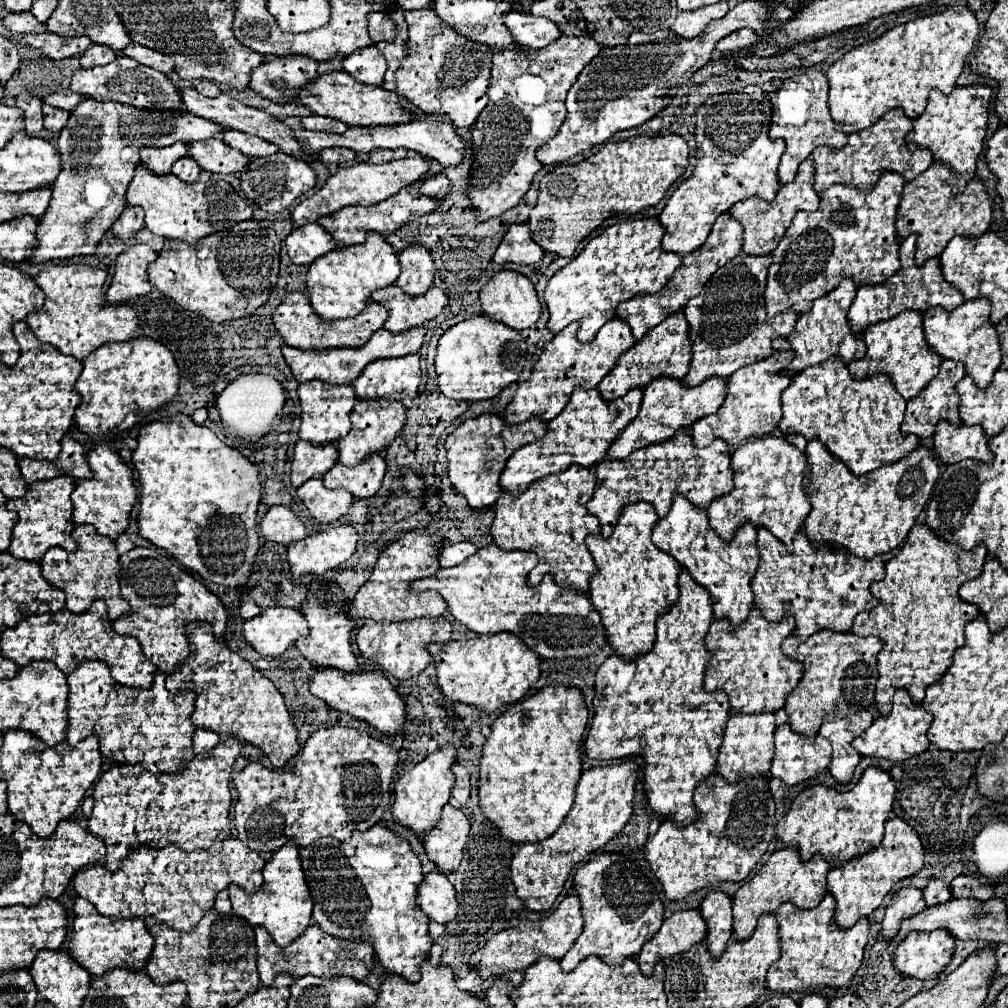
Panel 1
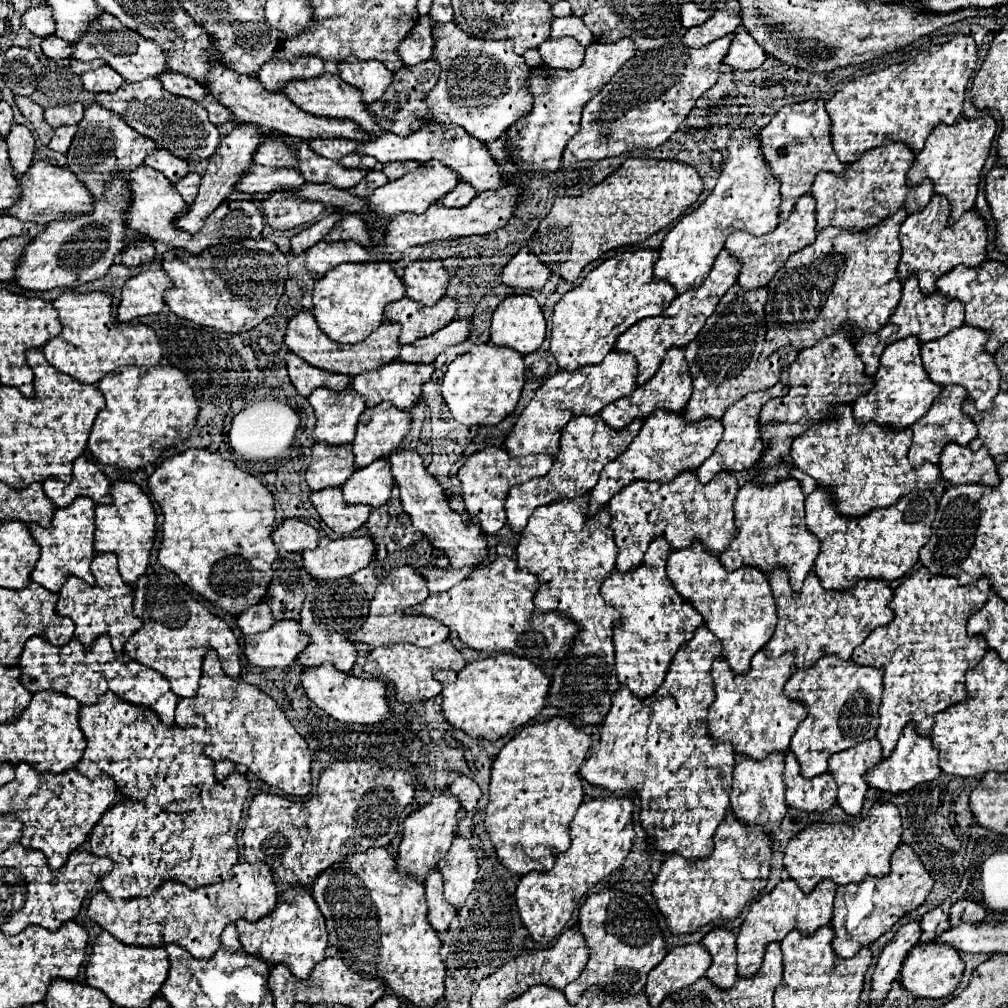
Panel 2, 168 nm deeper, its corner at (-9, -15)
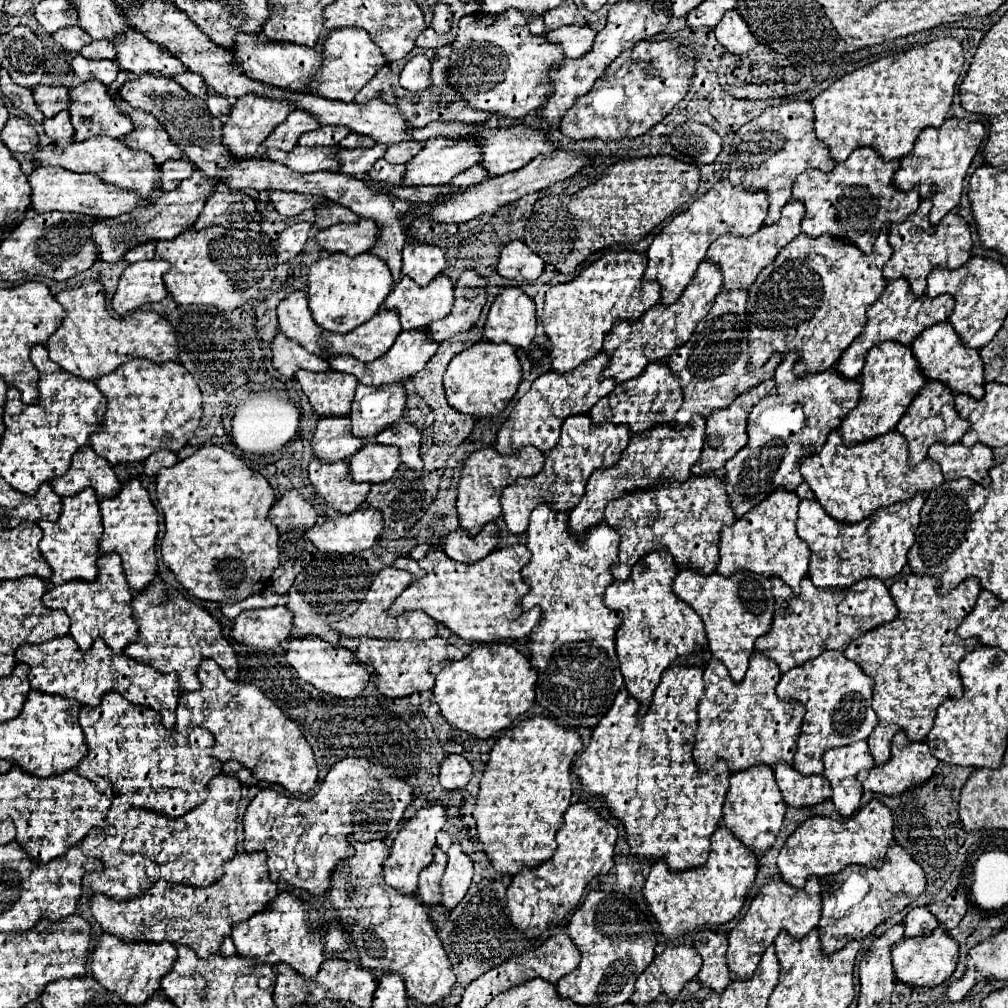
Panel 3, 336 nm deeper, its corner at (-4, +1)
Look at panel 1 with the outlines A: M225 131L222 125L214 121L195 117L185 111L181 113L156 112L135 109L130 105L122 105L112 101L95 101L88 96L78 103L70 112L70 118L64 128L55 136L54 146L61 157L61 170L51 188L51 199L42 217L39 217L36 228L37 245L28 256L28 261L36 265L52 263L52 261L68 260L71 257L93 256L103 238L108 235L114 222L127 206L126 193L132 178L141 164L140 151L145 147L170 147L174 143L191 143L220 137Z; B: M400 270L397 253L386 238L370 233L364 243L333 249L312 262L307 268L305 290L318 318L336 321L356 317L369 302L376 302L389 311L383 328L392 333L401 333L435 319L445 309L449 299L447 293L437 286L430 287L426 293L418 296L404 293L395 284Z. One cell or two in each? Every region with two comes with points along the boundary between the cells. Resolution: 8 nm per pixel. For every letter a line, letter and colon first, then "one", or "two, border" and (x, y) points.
A: one
B: two, border (394, 284), (388, 284), (375, 290), (370, 295), (371, 301)

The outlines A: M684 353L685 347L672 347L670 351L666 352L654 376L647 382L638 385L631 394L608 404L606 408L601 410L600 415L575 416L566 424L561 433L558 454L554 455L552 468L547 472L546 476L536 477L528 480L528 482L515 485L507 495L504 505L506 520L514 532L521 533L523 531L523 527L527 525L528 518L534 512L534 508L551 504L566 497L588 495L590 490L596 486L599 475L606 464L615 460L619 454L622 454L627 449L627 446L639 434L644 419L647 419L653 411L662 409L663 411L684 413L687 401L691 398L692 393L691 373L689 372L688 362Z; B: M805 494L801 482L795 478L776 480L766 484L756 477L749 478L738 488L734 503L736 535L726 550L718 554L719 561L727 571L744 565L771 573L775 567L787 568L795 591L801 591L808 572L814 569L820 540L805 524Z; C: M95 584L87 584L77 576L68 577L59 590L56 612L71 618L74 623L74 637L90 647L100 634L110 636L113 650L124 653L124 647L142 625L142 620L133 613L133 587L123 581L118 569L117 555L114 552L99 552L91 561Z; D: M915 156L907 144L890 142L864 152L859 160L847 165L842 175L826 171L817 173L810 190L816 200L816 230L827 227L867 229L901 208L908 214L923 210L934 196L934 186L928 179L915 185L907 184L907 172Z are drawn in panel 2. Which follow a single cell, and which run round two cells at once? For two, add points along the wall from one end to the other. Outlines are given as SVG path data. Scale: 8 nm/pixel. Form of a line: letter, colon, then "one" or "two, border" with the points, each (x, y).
A: two, border (600, 415), (608, 426), (617, 429), (626, 426), (634, 418), (643, 419)
B: one
C: one
D: one

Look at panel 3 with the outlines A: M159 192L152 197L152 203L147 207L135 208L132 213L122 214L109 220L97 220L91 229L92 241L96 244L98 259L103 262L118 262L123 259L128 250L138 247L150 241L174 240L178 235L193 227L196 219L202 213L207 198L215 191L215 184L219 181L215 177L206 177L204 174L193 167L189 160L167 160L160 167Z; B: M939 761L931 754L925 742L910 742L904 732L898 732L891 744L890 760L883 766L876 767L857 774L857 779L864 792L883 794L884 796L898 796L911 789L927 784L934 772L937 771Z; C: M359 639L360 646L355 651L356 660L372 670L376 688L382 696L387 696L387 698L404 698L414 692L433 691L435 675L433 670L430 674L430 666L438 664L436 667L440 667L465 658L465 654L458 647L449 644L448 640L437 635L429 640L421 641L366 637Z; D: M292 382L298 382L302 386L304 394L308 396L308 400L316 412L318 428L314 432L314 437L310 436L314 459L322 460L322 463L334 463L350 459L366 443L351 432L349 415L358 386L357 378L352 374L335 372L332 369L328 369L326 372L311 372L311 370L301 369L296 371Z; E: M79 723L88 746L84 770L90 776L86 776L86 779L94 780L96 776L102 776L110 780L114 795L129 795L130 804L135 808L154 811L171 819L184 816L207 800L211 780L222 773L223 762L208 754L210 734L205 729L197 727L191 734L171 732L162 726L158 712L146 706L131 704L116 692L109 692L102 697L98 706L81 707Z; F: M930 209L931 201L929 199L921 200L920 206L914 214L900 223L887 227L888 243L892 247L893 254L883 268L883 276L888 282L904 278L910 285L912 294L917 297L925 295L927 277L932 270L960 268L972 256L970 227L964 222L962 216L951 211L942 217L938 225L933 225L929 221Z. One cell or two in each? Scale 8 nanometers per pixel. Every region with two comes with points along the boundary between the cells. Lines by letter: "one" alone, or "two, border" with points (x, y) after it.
A: two, border (194, 168), (193, 172), (176, 187), (169, 191), (159, 192)
B: one
C: one
D: two, border (348, 415), (327, 415), (317, 418)
E: one
F: one

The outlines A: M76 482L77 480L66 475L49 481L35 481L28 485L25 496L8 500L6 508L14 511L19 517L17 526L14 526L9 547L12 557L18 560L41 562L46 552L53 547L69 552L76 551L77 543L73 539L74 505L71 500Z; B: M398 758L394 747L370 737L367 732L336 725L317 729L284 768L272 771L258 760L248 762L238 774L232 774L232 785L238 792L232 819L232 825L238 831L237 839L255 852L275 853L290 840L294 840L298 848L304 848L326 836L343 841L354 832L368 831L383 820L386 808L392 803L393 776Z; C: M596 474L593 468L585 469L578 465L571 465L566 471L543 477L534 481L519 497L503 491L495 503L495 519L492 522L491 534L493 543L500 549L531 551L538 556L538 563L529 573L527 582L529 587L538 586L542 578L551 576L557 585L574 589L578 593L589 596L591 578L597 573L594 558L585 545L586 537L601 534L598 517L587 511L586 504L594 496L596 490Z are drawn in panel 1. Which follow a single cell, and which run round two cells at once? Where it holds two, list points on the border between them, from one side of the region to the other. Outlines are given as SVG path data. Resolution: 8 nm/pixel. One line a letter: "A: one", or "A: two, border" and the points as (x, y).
A: one
B: one
C: one

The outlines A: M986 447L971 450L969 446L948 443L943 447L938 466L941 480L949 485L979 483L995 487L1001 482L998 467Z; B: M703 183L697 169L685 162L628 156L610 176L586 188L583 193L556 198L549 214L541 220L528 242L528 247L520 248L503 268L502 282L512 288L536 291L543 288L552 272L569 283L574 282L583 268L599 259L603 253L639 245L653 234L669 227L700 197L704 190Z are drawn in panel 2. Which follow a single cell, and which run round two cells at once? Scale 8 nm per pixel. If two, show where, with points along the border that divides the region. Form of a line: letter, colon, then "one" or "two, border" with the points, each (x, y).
A: one
B: two, border (528, 246), (539, 260), (551, 273)

